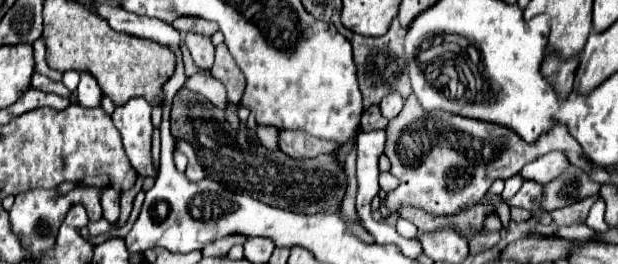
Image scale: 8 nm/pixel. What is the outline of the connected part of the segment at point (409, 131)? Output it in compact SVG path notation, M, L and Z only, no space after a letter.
M411 94L405 108L389 120L385 154L391 160L391 174L399 178L399 188L387 194L385 208L395 212L401 206L415 206L433 216L451 216L475 206L489 190L491 182L497 178L511 178L521 172L521 168L539 156L563 150L571 164L587 172L587 156L569 134L565 124L553 124L549 132L541 134L533 144L521 140L511 128L465 118L459 114L449 114L441 110L425 112L417 98Z

